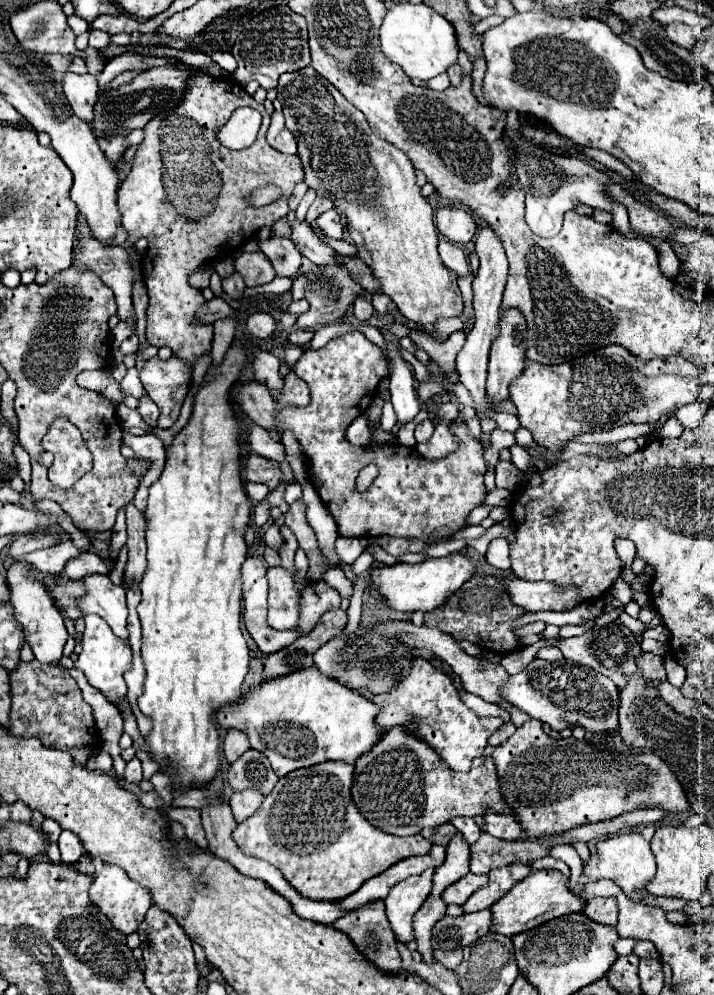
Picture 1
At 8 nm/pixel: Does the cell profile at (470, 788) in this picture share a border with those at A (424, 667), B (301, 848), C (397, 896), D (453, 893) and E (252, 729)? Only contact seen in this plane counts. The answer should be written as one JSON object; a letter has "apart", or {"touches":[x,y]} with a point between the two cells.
{"A":{"touches":[433,749]},"B":{"touches":[368,819]},"C":"apart","D":"apart","E":{"touches":[370,750]}}

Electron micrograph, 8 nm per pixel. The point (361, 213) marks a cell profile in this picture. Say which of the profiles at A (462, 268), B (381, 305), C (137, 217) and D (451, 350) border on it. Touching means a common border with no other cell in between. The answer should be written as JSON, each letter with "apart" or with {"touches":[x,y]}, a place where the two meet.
{"A":{"touches":[443,262]},"B":{"touches":[387,295]},"C":{"touches":[302,166]},"D":{"touches":[419,327]}}

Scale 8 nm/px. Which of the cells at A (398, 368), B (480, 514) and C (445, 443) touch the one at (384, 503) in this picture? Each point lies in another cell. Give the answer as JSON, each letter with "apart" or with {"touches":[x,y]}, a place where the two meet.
{"A":{"touches":[389,365]},"B":{"touches":[469,513]},"C":{"touches":[447,455]}}

